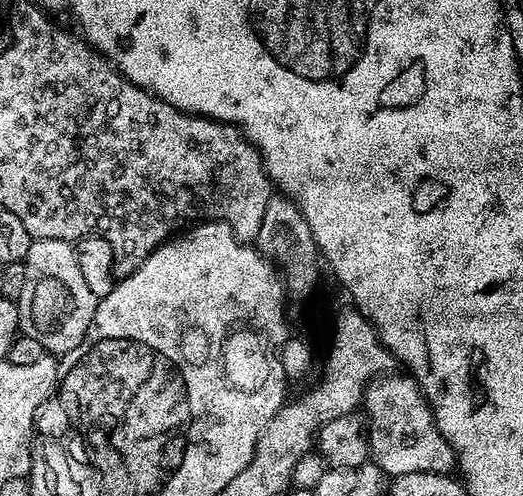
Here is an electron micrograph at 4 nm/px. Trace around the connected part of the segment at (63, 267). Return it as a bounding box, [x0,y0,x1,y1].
[18,239,97,355]

